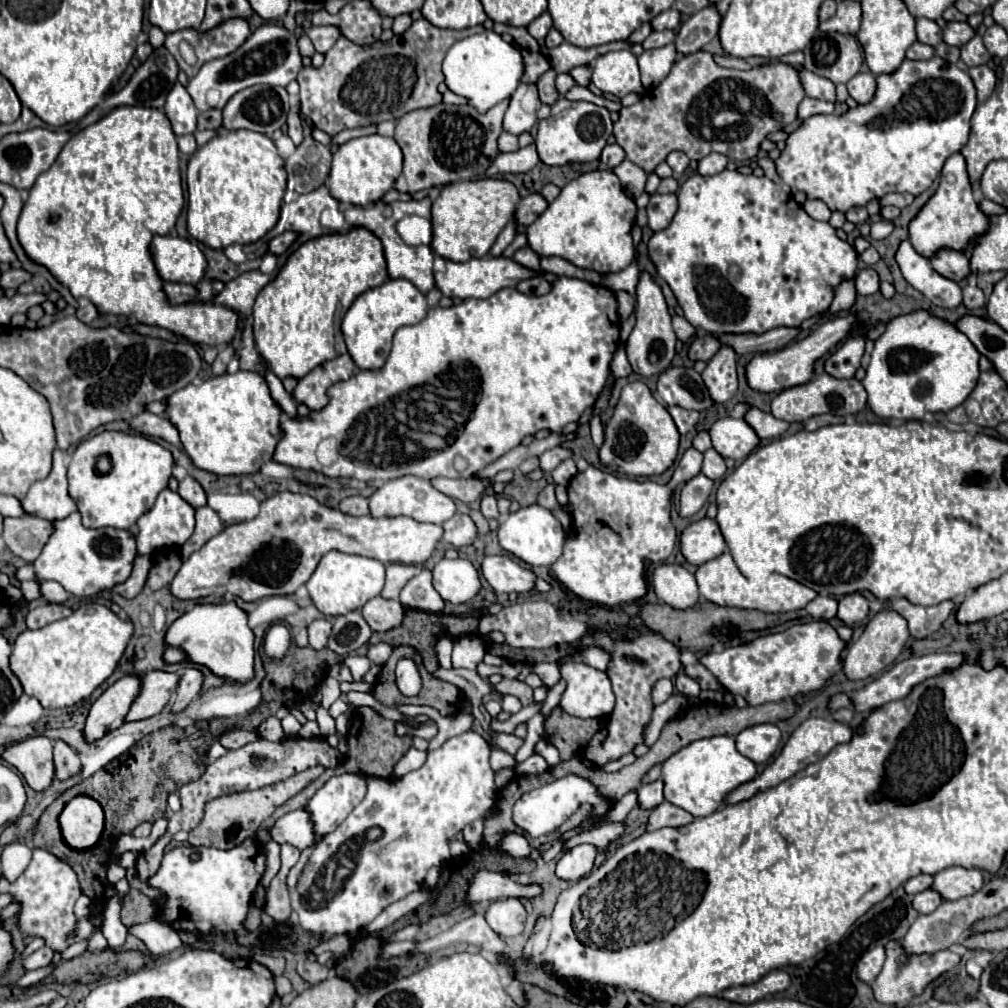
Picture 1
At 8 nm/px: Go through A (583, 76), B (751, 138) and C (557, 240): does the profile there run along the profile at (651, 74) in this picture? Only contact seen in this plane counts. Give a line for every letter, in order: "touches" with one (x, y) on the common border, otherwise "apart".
A: apart
B: touches (663, 79)
C: apart

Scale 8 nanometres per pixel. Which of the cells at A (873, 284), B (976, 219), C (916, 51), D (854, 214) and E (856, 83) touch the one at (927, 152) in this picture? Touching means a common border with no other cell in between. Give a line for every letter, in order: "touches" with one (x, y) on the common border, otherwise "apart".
A: apart
B: touches (945, 162)
C: touches (919, 59)
D: touches (855, 206)
E: touches (874, 92)

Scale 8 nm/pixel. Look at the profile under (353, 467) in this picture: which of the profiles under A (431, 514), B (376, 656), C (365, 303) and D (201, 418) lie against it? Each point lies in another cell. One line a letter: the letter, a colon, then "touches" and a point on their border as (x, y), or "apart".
A: touches (406, 475)
B: apart
C: touches (392, 342)
D: touches (281, 437)

